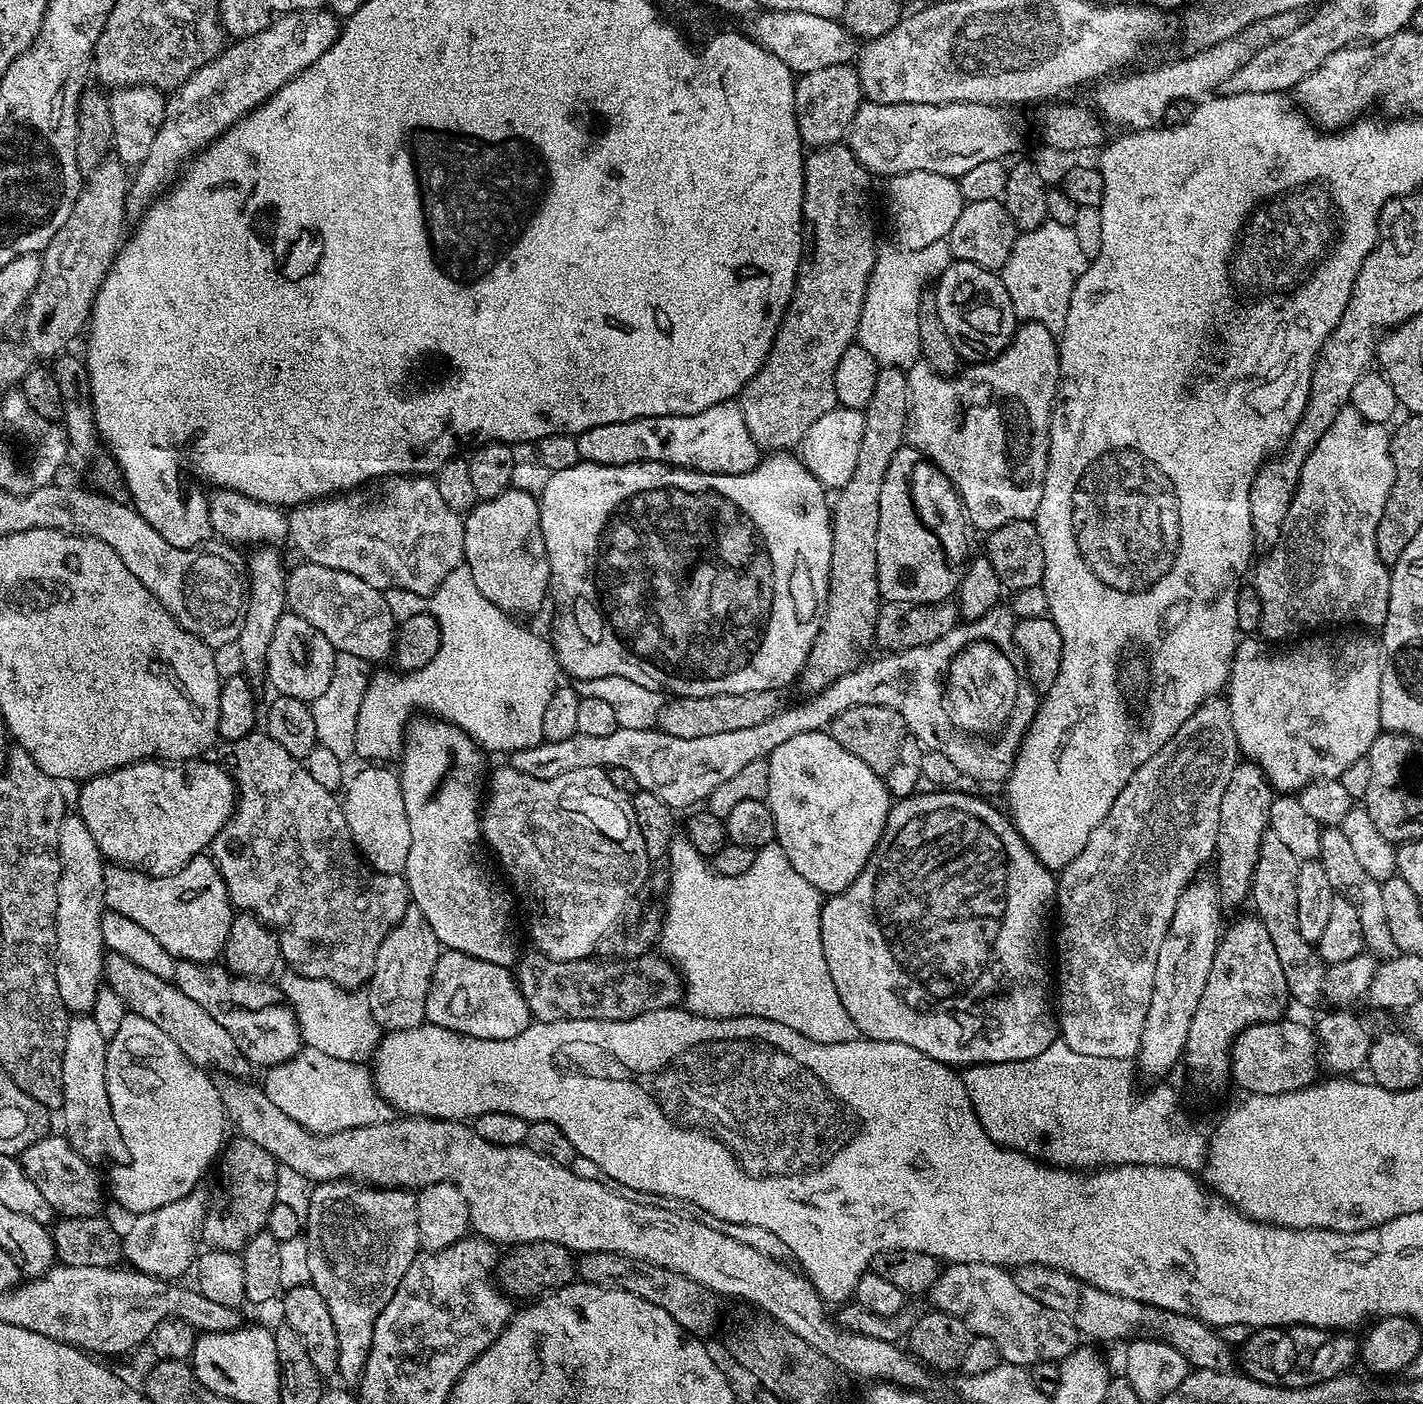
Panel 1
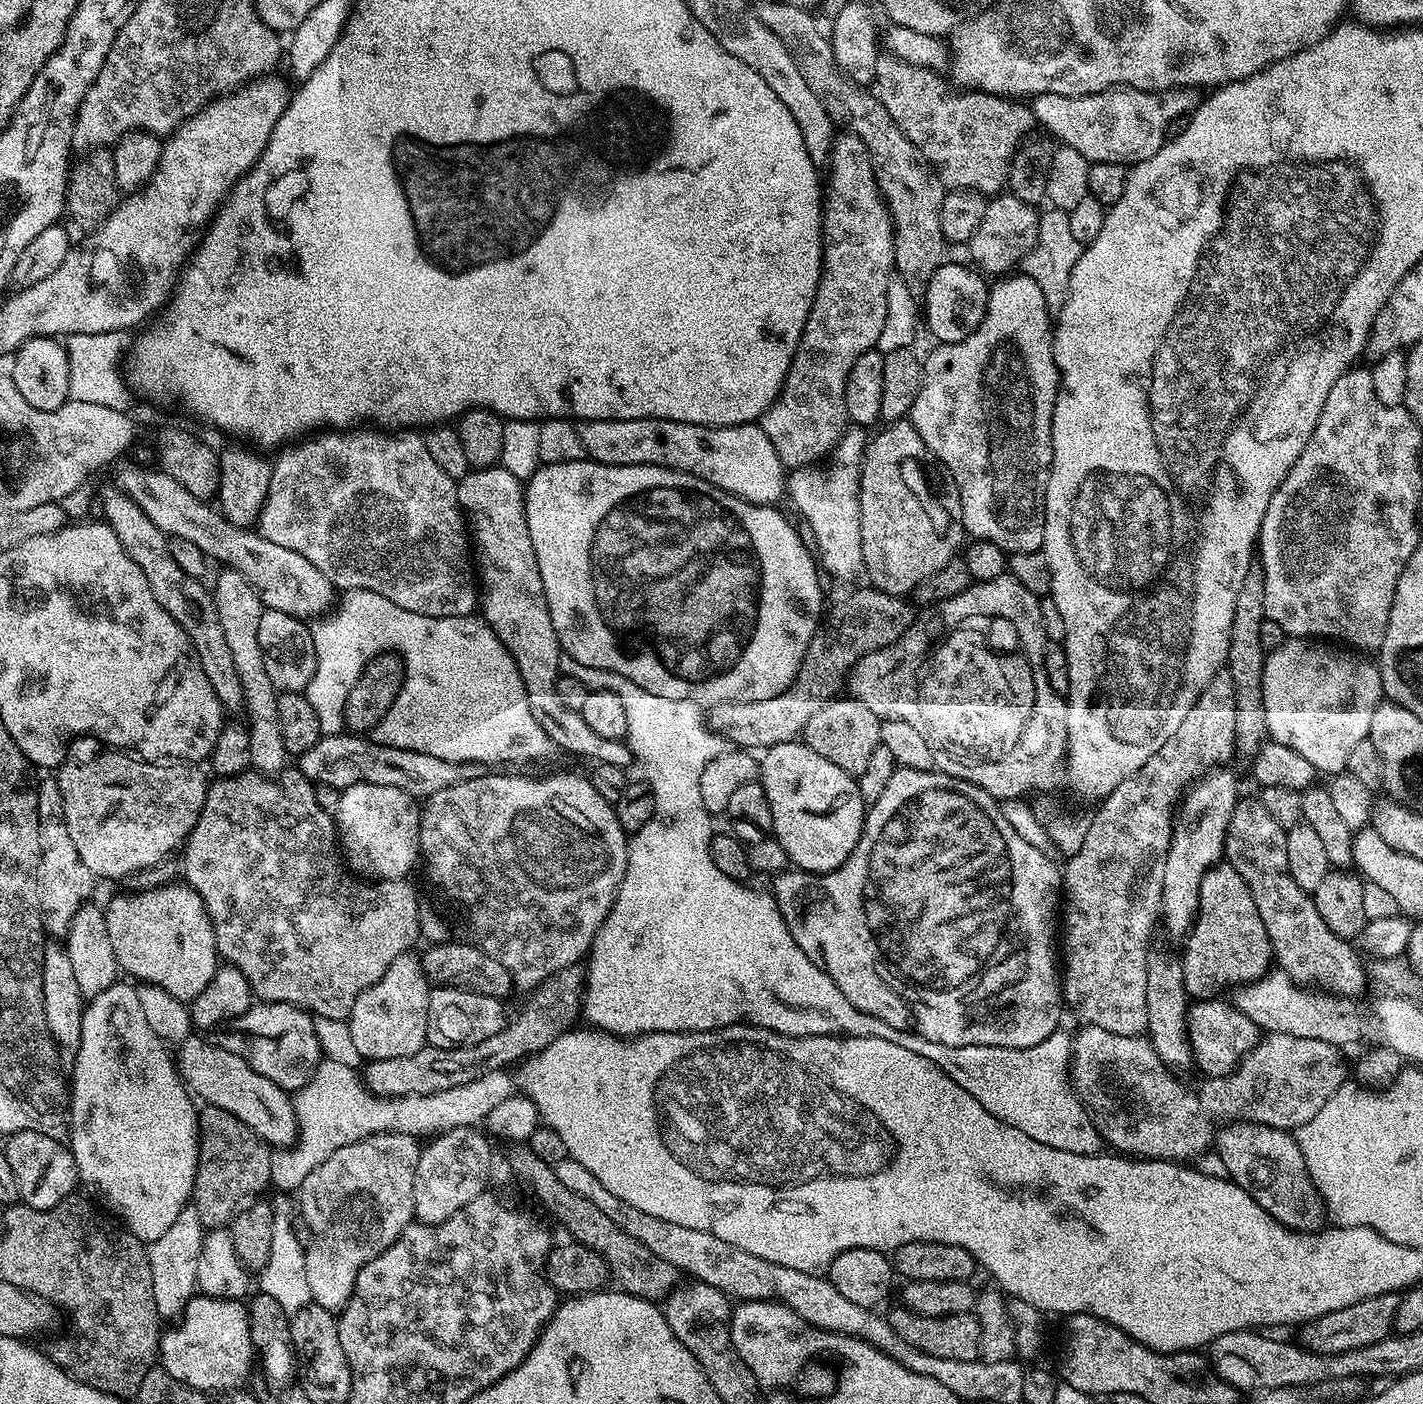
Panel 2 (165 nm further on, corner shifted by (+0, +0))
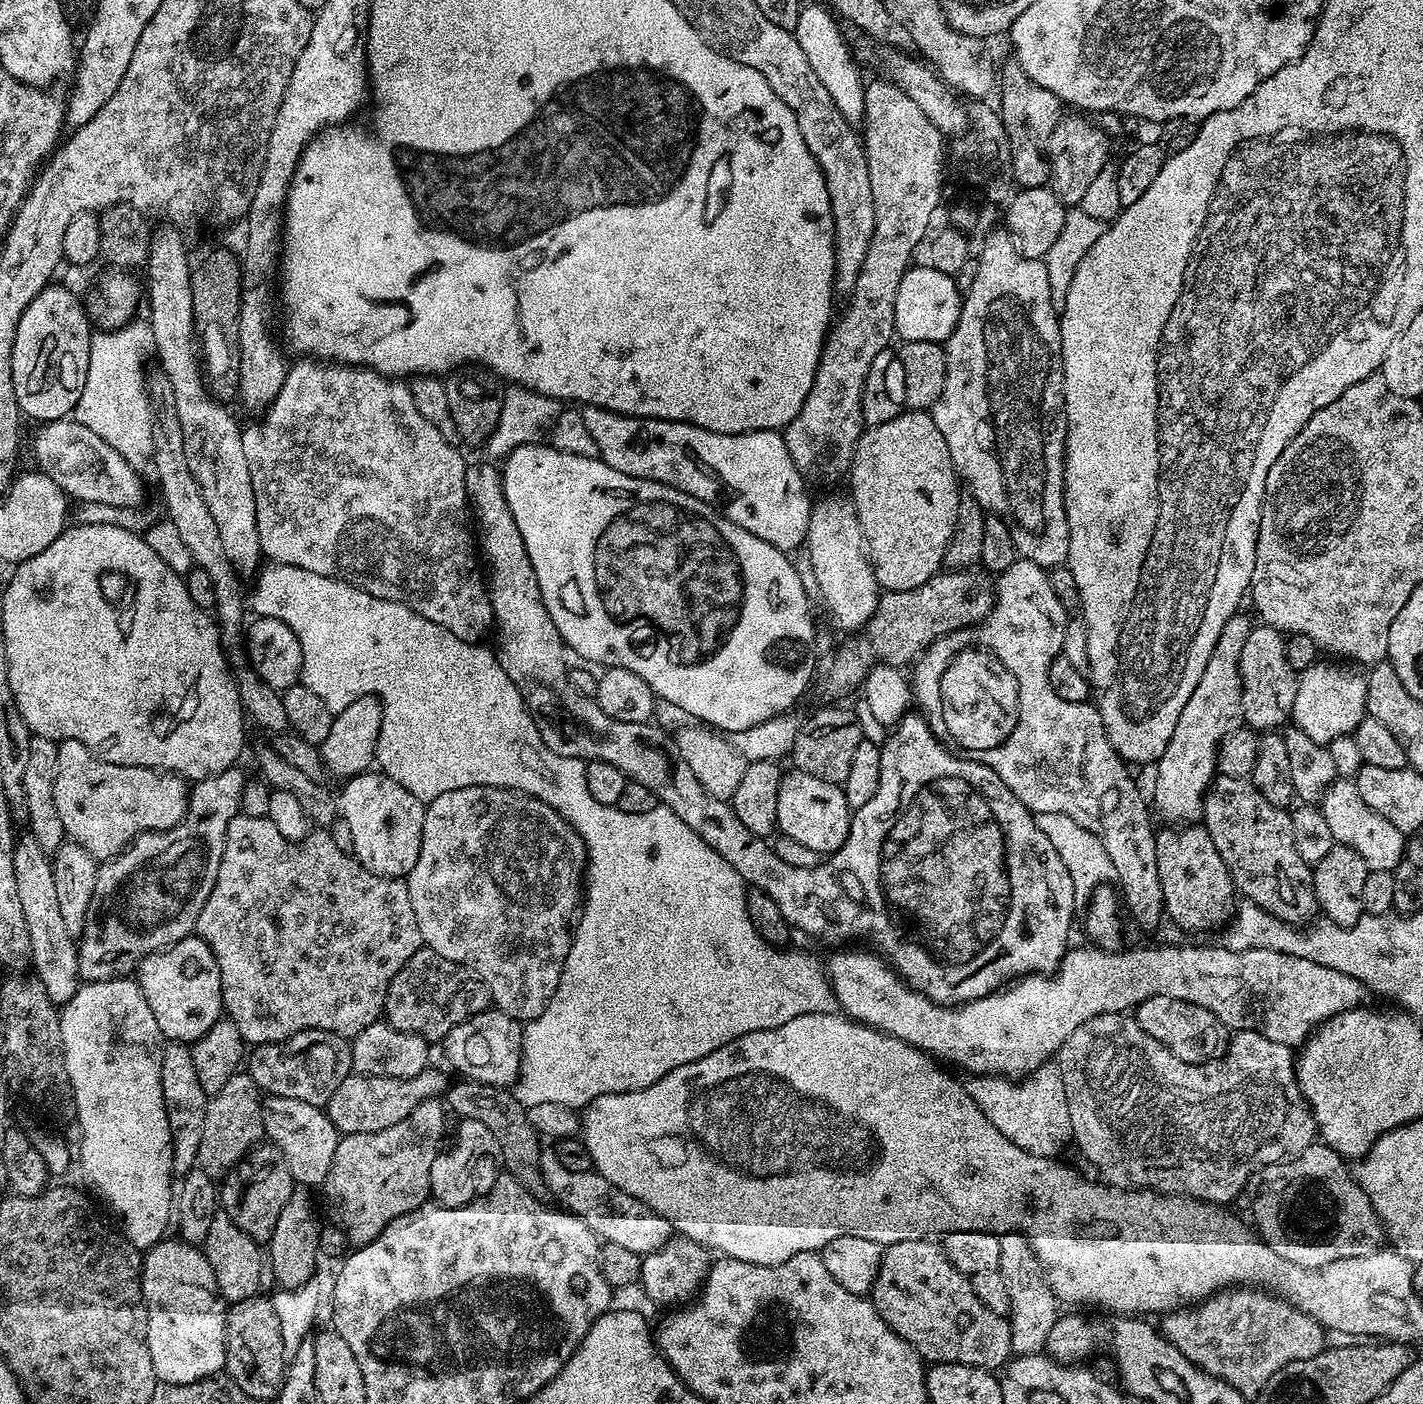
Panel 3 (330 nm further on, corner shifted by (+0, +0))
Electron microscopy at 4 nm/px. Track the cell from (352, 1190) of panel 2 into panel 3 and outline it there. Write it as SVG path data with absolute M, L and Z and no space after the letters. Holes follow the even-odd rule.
M439 1099L423 1100L402 1122L394 1122L386 1130L377 1132L349 1132L341 1135L338 1150L334 1152L334 1162L330 1166L330 1174L326 1174L322 1185L324 1196L330 1207L336 1211L340 1219L339 1227L352 1246L368 1244L394 1218L402 1214L410 1214L416 1208L421 1208L429 1199L430 1168L434 1166L434 1158L442 1151L440 1139L444 1136L444 1112L446 1108Z

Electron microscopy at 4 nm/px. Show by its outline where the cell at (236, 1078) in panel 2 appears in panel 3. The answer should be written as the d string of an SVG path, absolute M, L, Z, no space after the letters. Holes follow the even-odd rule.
M269 1095L263 1101L264 1136L275 1144L286 1158L293 1181L300 1186L323 1185L326 1174L334 1162L334 1152L338 1150L341 1133L330 1122L323 1107L310 1105L295 1098Z

